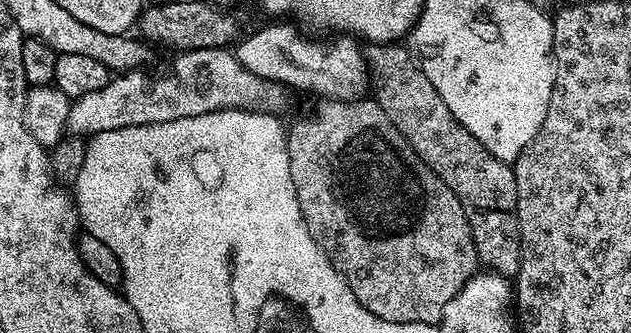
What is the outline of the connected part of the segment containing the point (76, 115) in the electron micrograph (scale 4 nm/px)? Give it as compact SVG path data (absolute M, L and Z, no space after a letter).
M229 48L187 49L179 52L174 66L167 73L153 77L143 71L127 71L111 76L100 91L73 98L66 119L66 129L74 135L93 135L116 131L120 127L140 127L152 123L168 123L192 115L211 113L216 109L253 109L265 107L278 115L286 105L288 90L285 85L265 81L252 75L239 63Z

